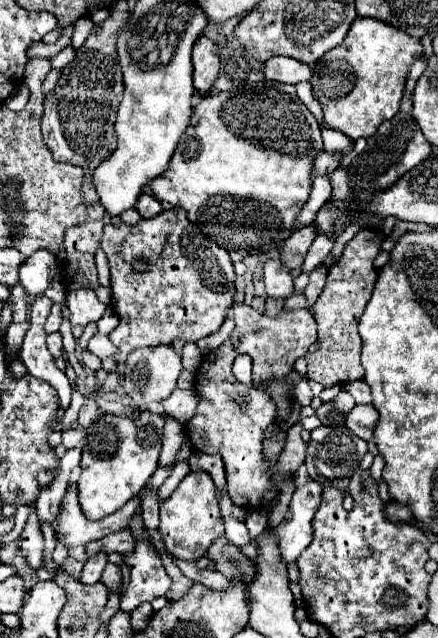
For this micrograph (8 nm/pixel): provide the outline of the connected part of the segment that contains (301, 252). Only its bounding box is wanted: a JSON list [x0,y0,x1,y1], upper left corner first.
[279,225,315,269]

